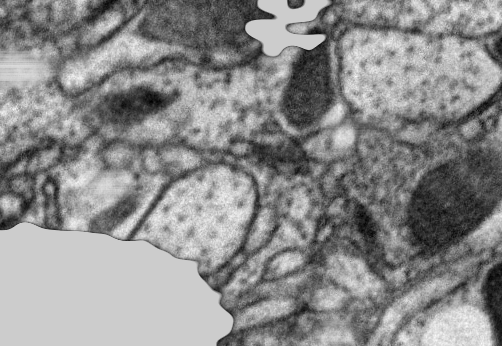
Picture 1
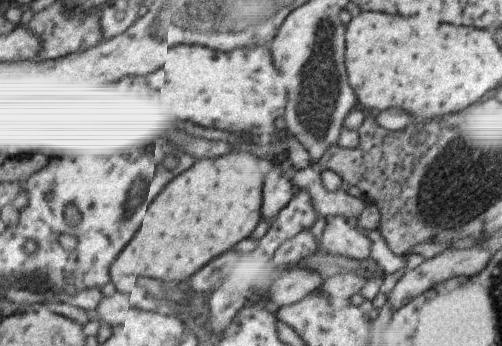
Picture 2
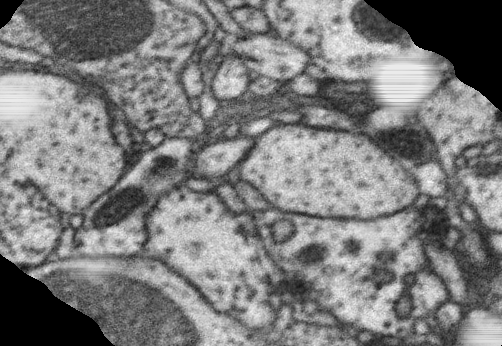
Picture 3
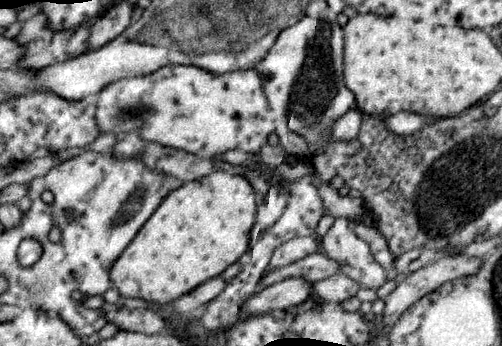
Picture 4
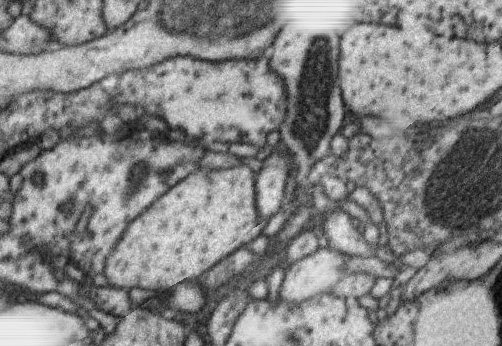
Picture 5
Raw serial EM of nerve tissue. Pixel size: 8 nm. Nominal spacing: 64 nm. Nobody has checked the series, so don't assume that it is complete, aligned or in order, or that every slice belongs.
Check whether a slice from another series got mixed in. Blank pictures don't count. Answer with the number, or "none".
none

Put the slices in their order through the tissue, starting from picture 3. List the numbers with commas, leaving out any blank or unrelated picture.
3, 5, 2, 4, 1

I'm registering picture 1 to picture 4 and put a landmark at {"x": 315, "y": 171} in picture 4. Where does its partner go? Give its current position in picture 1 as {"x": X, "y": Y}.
{"x": 313, "y": 180}

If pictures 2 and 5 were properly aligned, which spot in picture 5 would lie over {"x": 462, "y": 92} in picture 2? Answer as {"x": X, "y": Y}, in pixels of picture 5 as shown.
{"x": 467, "y": 96}

